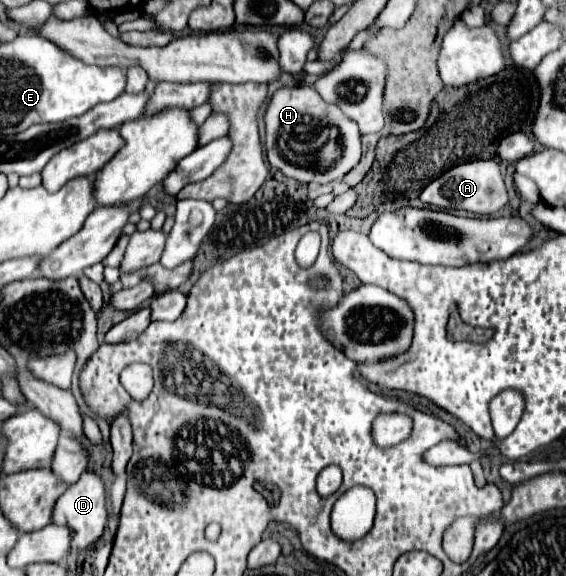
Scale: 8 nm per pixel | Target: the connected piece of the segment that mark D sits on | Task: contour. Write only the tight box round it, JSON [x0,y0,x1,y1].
[54,471,108,549]

